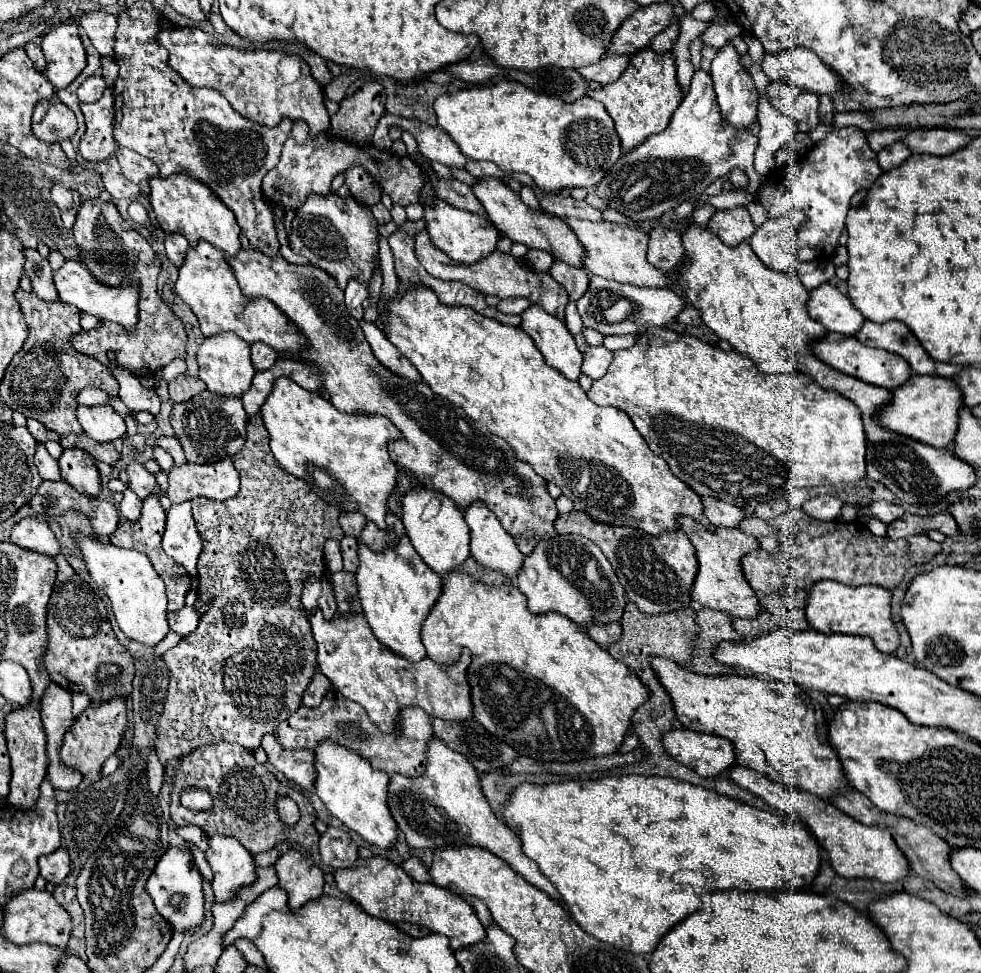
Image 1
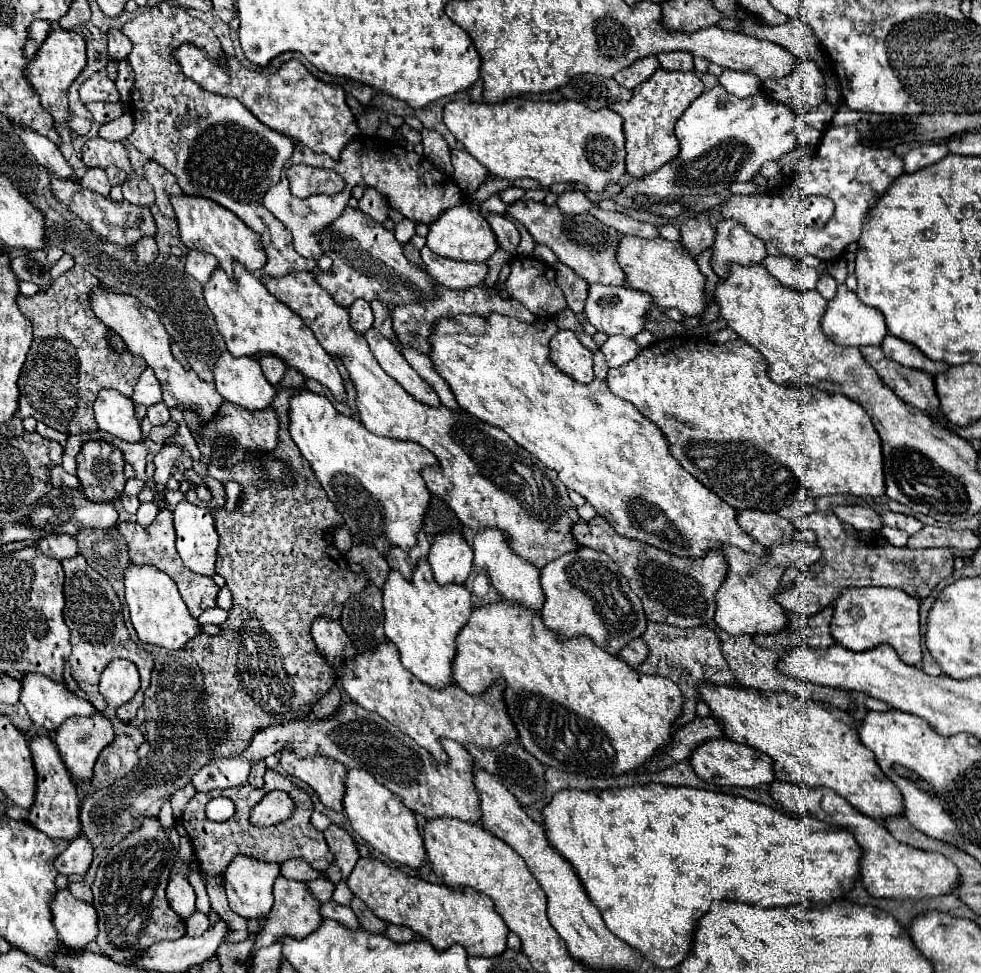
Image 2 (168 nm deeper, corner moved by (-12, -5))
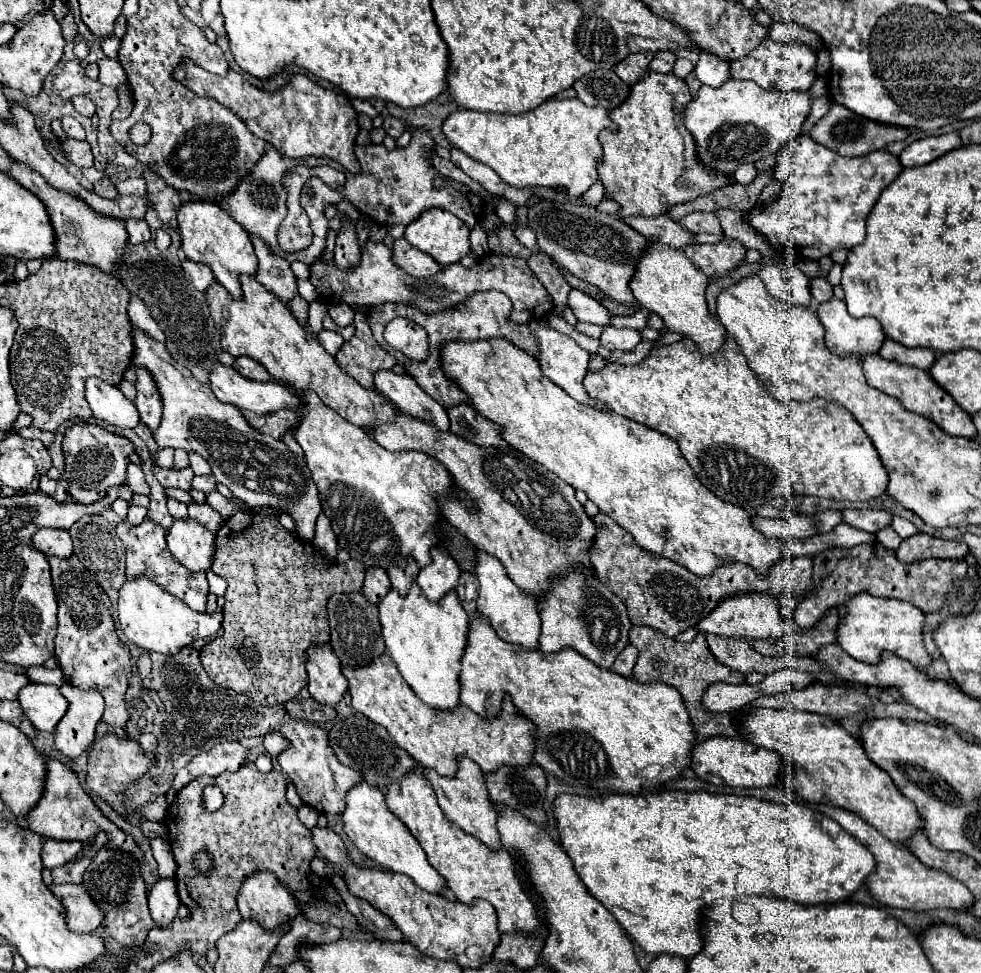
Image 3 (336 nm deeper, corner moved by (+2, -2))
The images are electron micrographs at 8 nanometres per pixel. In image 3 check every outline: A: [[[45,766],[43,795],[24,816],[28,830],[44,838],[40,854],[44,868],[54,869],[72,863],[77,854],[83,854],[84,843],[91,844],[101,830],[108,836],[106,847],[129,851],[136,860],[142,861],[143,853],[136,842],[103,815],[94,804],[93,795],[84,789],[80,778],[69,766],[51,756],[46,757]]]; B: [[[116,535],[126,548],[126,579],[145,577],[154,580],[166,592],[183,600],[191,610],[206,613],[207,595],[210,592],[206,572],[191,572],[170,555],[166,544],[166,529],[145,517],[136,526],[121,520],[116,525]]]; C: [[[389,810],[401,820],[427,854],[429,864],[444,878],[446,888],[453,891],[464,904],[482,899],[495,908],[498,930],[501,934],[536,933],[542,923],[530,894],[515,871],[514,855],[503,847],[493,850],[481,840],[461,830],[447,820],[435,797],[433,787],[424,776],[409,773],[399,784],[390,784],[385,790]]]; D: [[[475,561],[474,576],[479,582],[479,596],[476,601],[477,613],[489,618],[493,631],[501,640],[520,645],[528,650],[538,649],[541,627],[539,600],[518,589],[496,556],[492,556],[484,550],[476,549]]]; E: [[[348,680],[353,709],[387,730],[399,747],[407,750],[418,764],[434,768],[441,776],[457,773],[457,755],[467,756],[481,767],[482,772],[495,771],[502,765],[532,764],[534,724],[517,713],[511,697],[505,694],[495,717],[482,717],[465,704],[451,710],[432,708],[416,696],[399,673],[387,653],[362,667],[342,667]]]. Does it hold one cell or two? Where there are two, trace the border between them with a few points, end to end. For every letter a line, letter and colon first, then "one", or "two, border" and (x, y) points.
A: two, border (44, 839), (46, 837), (57, 840), (78, 839), (83, 843)
B: one
C: one
D: one
E: one

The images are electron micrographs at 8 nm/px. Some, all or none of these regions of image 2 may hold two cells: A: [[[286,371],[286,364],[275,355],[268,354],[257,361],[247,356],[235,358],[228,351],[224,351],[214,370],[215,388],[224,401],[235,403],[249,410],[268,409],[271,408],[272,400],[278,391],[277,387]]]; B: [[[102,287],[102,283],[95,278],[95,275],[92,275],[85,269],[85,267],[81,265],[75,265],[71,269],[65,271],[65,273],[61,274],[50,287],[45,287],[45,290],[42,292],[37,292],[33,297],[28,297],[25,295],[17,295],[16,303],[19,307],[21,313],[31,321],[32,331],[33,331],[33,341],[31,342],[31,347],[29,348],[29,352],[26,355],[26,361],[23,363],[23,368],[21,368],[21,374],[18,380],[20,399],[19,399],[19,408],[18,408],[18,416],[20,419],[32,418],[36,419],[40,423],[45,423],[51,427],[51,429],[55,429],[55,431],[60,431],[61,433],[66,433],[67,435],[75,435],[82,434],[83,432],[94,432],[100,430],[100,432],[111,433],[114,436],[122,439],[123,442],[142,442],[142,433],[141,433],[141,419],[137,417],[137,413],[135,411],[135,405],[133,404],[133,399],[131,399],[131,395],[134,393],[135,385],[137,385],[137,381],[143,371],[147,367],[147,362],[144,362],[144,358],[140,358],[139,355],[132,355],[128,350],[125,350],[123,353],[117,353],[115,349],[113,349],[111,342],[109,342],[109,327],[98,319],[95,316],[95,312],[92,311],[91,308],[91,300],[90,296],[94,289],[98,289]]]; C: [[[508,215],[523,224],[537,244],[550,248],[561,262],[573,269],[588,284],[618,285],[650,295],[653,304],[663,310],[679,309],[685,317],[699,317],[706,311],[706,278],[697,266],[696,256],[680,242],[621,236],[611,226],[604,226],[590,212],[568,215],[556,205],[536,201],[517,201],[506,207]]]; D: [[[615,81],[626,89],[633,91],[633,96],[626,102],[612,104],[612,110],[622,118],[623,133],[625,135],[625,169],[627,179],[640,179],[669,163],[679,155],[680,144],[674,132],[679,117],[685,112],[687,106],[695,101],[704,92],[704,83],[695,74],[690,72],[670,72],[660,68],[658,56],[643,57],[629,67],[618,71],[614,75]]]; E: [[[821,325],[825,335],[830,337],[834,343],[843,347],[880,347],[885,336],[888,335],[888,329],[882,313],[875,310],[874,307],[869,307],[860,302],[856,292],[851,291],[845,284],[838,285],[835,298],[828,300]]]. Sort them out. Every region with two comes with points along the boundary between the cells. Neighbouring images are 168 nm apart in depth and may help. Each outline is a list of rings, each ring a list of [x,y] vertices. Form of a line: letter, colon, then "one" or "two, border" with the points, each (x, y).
A: two, border (258, 361), (264, 378), (276, 387)
B: two, border (130, 397), (114, 388), (103, 388), (96, 395), (92, 408), (94, 419), (99, 429)
C: two, border (621, 236), (615, 258), (625, 275), (627, 285)
D: two, border (660, 68), (657, 68), (645, 80), (631, 89)
E: one

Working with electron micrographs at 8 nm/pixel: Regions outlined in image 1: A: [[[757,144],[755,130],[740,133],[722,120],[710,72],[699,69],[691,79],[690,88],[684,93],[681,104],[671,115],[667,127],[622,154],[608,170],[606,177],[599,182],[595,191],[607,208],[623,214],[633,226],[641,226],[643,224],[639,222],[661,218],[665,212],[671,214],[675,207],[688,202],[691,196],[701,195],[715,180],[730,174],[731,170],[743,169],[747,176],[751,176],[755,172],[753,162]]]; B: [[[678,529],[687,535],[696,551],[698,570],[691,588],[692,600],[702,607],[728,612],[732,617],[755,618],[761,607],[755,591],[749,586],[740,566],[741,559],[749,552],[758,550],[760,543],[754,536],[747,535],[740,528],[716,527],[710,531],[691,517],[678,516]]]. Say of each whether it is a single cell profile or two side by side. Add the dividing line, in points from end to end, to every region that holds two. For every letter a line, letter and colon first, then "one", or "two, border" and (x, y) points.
A: one
B: one

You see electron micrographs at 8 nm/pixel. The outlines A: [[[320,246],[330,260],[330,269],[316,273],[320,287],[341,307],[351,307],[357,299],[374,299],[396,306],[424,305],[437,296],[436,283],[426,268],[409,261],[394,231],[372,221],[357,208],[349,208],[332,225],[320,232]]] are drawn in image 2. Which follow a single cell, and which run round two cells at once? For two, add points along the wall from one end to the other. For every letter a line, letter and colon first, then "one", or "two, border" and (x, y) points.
A: one

